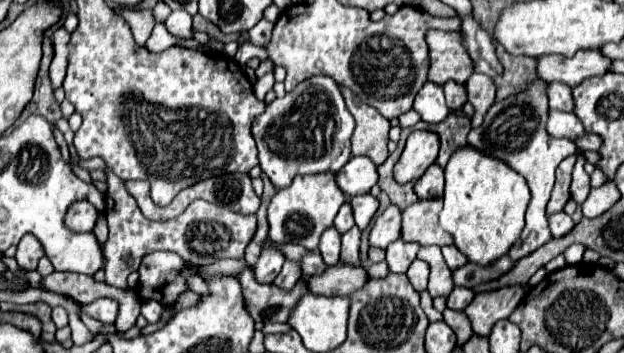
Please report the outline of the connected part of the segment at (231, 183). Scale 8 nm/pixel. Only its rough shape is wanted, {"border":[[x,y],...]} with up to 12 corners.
{"border":[[223,174],[181,190],[169,206],[148,180],[126,181],[149,220],[177,218],[193,200],[253,214],[261,204],[249,174]]}

